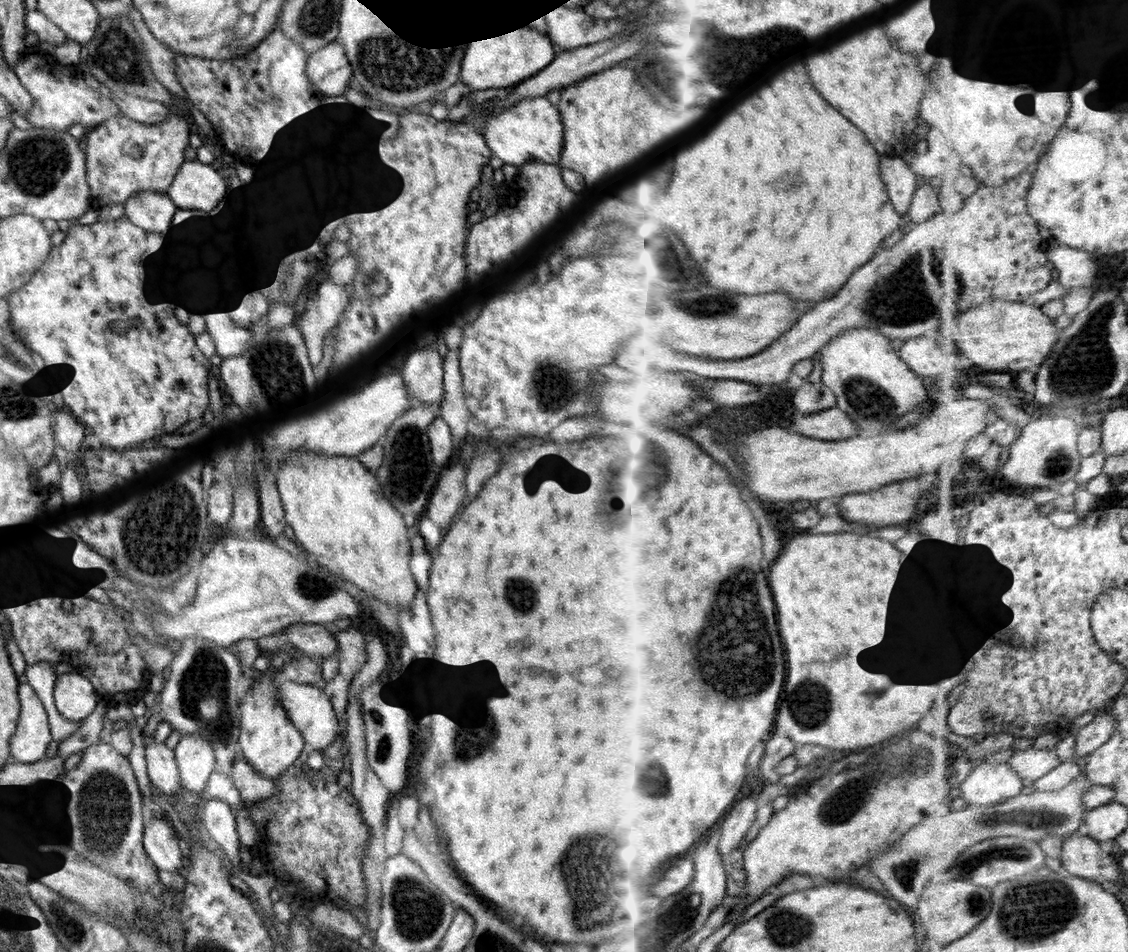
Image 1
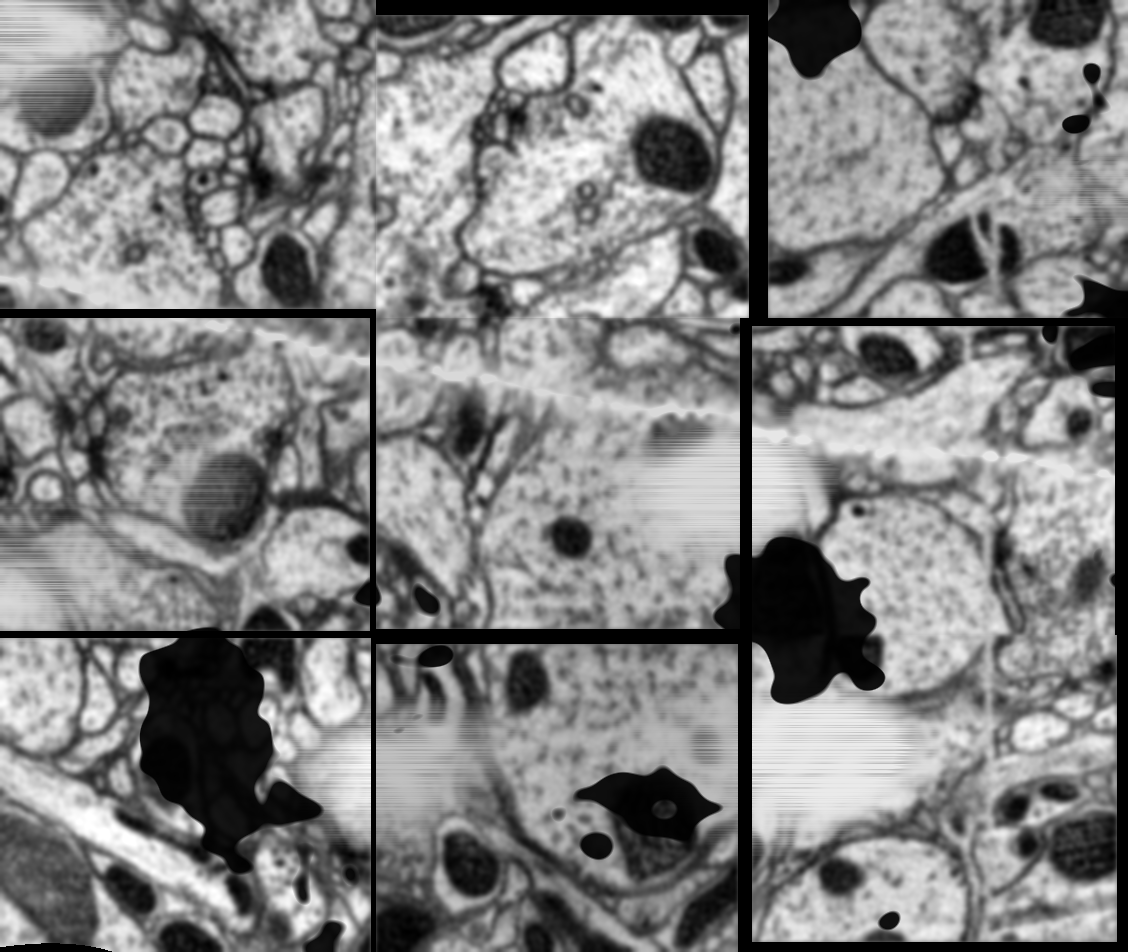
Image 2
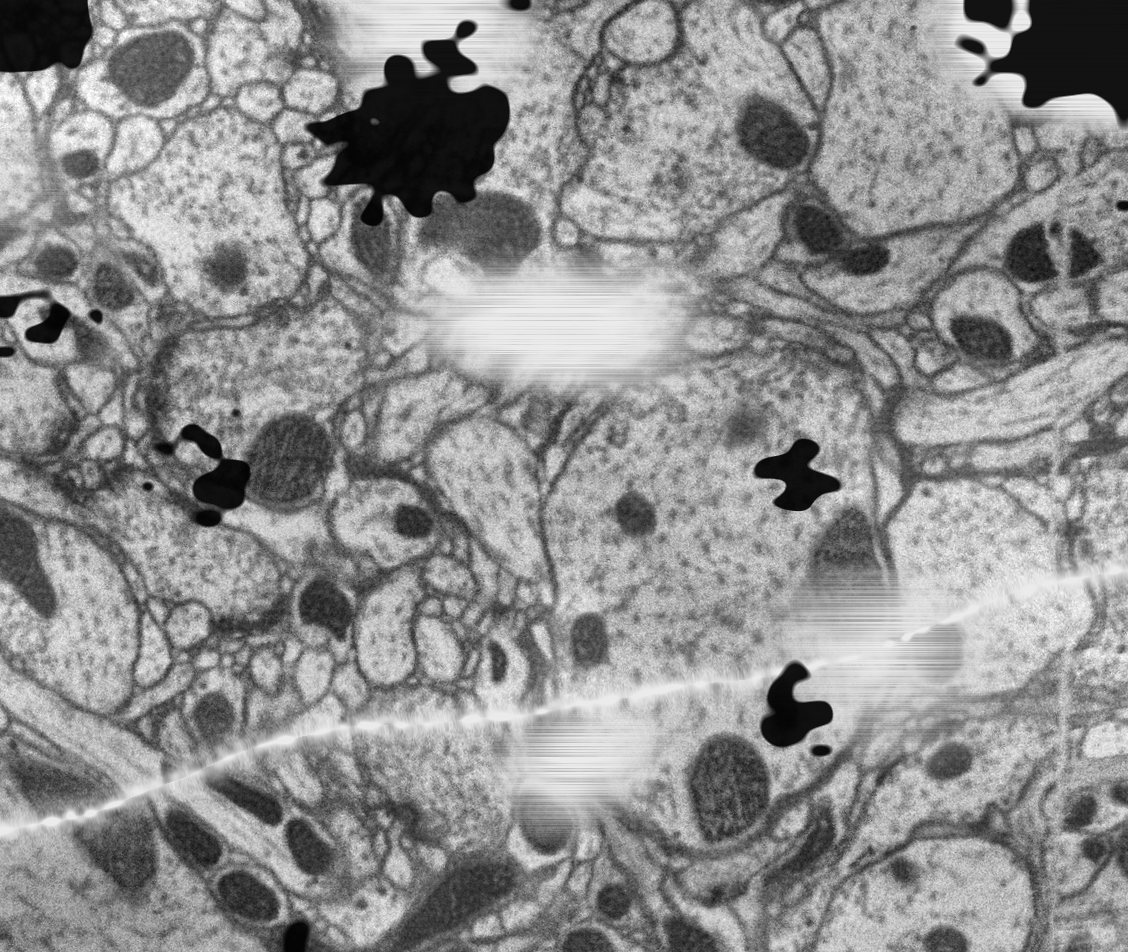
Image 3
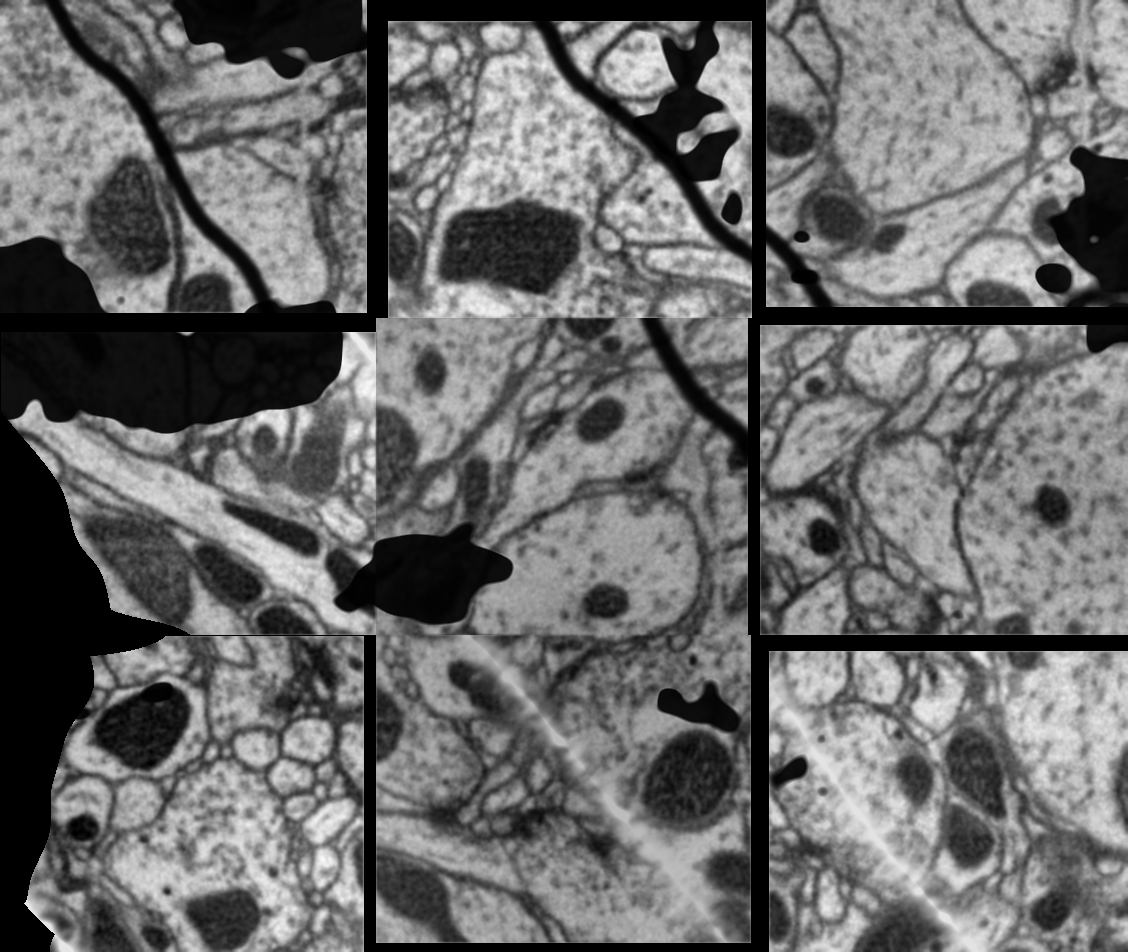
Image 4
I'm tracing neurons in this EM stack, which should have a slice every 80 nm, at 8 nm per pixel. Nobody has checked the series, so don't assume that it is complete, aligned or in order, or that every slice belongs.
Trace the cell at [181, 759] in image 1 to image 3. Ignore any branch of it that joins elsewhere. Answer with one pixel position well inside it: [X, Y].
[313, 674]

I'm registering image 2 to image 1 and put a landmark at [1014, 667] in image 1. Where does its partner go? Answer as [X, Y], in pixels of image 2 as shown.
[1059, 626]

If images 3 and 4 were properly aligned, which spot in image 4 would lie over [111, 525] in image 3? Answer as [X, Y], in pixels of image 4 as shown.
[525, 873]

